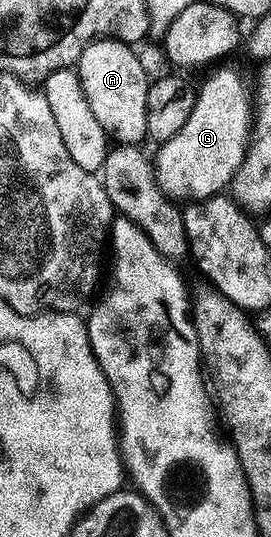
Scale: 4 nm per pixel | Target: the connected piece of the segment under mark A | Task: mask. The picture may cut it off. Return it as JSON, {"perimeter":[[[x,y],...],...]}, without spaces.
{"perimeter":[[[95,38],[82,51],[76,65],[88,106],[92,106],[92,114],[96,114],[96,122],[100,122],[107,137],[118,144],[141,145],[147,139],[146,95],[150,80],[141,58],[134,51],[122,40]]]}

